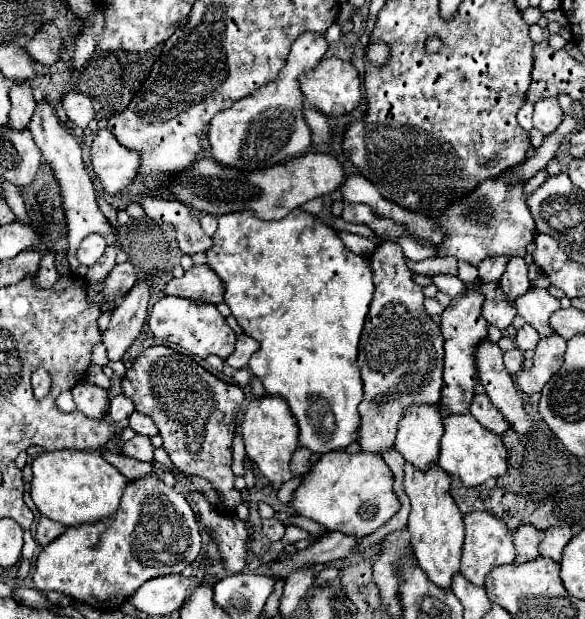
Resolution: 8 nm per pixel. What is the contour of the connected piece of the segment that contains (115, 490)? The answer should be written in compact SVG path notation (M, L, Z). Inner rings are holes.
M49 451L33 459L31 499L39 513L69 527L83 523L97 523L113 517L119 509L119 499L127 487L127 477L99 453L89 451Z

